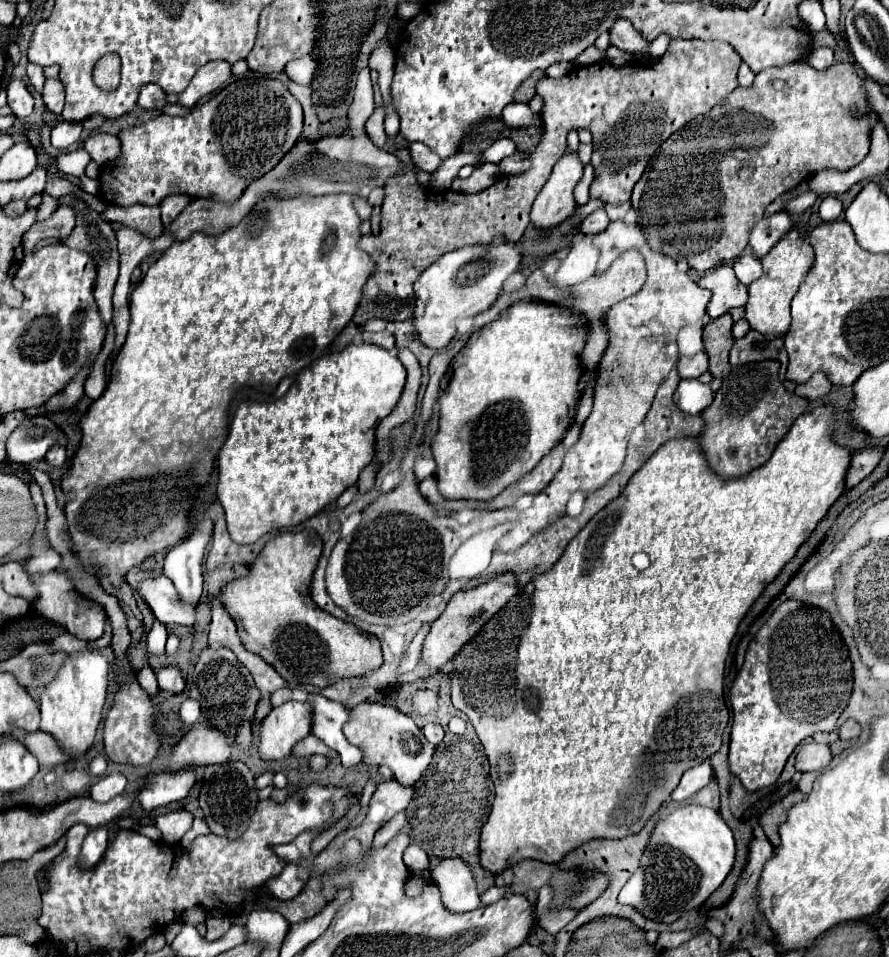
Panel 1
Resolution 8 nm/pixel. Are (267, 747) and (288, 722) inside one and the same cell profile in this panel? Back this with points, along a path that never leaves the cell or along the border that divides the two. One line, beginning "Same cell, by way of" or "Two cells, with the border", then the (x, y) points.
Same cell, by way of (277, 734)

